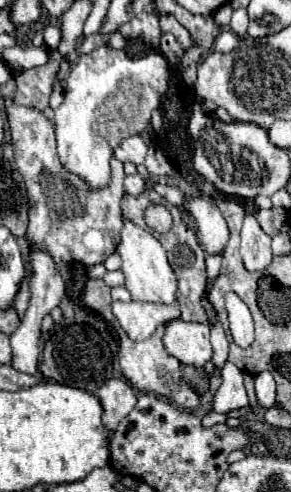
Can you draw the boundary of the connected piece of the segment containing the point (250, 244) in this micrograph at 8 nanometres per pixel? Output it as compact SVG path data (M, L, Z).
M245 215L241 227L241 257L247 271L265 269L271 263L271 237L259 227L253 215Z

